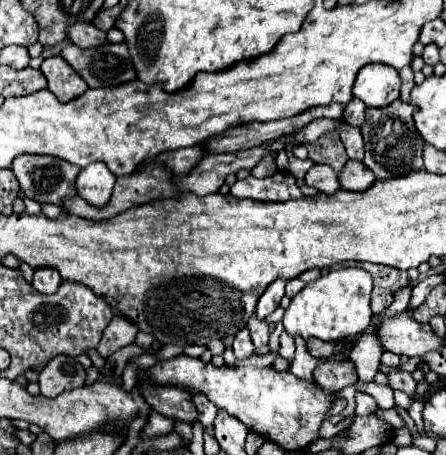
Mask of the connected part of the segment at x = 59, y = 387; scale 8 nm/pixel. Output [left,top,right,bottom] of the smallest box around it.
[38,356,86,398]

